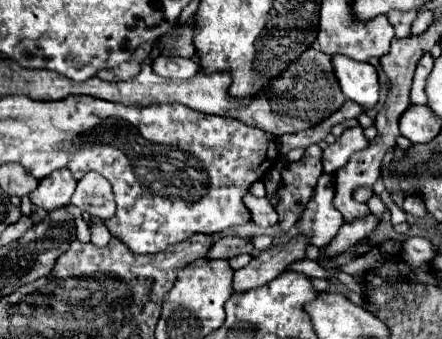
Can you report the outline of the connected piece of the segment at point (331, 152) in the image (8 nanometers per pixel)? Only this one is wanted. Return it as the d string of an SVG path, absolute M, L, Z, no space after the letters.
M361 125L345 129L343 135L323 151L323 171L335 173L339 167L347 165L347 161L351 159L353 153L357 153L365 147L369 147L369 141L367 141Z

